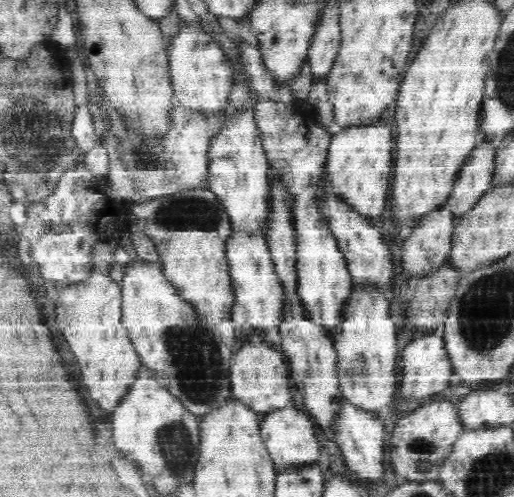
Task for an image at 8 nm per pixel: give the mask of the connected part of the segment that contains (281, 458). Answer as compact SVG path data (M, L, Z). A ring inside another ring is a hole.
M286 407L261 415L258 424L260 436L277 474L316 465L320 458L320 445L314 435L313 422L306 413L294 407Z

